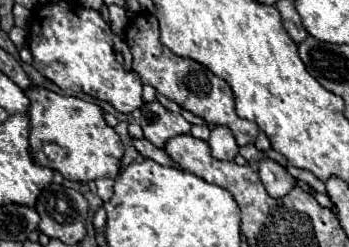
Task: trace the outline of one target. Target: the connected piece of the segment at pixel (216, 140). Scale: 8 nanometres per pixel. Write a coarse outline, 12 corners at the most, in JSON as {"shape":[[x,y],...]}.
{"shape":[[215,126],[209,136],[213,158],[233,160],[237,142],[227,126]]}

